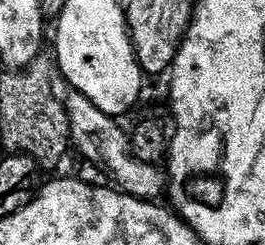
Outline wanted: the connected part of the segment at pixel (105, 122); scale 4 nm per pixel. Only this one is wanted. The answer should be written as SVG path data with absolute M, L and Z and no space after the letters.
M60 75L52 76L50 81L53 95L63 101L66 109L67 124L70 127L69 141L73 151L77 151L85 160L91 163L103 164L115 179L114 184L127 195L139 199L156 200L166 190L166 176L156 165L139 162L131 155L130 134L126 128L119 127L112 116L105 114L80 91L72 88L70 83Z

